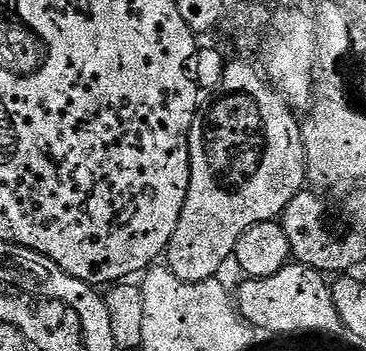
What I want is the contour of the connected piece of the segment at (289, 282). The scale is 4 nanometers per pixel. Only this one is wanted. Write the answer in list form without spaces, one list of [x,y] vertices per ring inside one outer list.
[[[291,262],[268,278],[246,278],[241,282],[243,284],[236,289],[236,296],[242,299],[243,312],[249,317],[247,324],[254,329],[267,325],[283,331],[305,328],[323,328],[329,334],[343,331],[327,277],[312,266]]]

